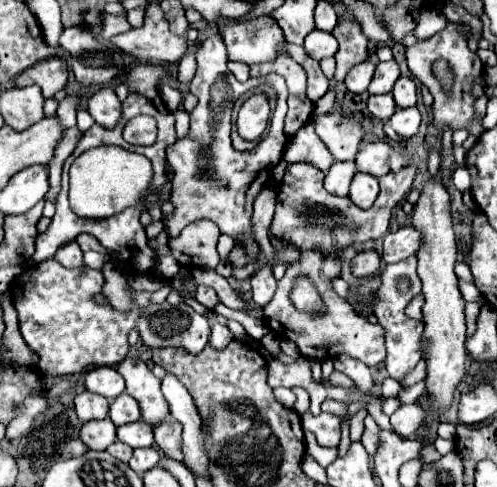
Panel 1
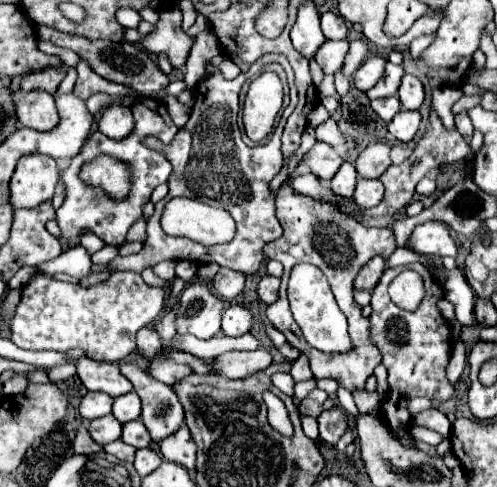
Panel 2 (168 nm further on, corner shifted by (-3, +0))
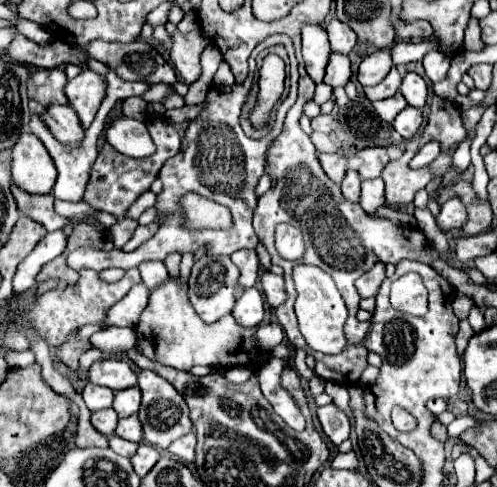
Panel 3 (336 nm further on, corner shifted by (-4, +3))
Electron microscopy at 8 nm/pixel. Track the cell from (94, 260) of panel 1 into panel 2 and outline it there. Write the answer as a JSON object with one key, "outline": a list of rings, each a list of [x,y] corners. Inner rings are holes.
{"outline":[[[94,234],[83,235],[80,238],[80,243],[88,250],[90,255],[100,250],[105,245],[105,243]]]}

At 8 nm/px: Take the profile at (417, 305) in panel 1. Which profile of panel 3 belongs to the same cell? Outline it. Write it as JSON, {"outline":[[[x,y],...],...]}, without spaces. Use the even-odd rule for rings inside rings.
{"outline":[[[458,295],[458,297],[454,299],[452,307],[454,307],[454,313],[456,313],[456,317],[458,317],[458,319],[468,319],[468,313],[470,313],[470,309],[472,309],[472,307],[476,307],[476,303],[474,303],[470,297]]]}

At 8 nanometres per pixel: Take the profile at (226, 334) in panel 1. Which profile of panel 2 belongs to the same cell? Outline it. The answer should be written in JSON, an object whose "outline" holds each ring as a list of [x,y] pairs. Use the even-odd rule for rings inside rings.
{"outline":[[[237,304],[237,306],[229,306],[223,314],[223,324],[221,324],[221,332],[225,336],[243,336],[251,330],[253,324],[253,316],[251,310]]]}

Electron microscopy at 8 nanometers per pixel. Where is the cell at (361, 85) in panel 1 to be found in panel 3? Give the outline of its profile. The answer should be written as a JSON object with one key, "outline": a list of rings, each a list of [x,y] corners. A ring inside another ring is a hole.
{"outline":[[[386,49],[374,51],[362,59],[360,69],[358,69],[358,81],[362,85],[376,85],[388,75],[390,69],[392,69],[390,51],[386,51]]]}

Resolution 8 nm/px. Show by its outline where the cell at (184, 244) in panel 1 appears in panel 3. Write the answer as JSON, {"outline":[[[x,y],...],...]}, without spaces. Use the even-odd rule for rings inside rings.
{"outline":[[[187,193],[181,199],[188,229],[228,229],[232,227],[232,217],[226,207],[204,199],[196,193]]]}

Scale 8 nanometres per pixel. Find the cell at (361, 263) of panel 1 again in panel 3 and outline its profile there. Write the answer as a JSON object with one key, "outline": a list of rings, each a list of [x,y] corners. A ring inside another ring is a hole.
{"outline":[[[376,263],[368,273],[364,273],[358,281],[356,281],[356,289],[362,297],[376,297],[382,281],[384,281],[384,263]]]}

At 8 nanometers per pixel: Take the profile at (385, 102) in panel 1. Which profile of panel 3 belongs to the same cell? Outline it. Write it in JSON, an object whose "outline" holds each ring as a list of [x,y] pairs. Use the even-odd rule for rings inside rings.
{"outline":[[[398,91],[394,97],[390,97],[390,99],[382,99],[382,101],[374,101],[372,105],[374,105],[374,109],[376,109],[376,113],[380,115],[382,121],[392,123],[394,117],[396,117],[408,103],[406,103],[406,99],[402,97],[402,93]]]}

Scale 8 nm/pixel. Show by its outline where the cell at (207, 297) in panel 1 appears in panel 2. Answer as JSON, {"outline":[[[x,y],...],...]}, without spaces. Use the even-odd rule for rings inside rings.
{"outline":[[[221,268],[221,270],[217,272],[217,276],[211,280],[211,290],[213,290],[215,296],[219,296],[221,300],[231,302],[231,300],[243,290],[243,284],[245,284],[245,276],[243,276],[243,274]]]}

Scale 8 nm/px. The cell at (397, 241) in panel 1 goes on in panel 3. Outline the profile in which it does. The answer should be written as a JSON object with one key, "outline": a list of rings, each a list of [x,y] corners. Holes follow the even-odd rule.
{"outline":[[[452,197],[452,199],[448,199],[448,201],[442,205],[440,215],[436,217],[436,223],[438,223],[440,229],[450,231],[450,229],[454,229],[454,227],[458,229],[460,225],[464,225],[466,219],[468,219],[468,215],[466,215],[466,209],[464,209],[462,201],[456,199],[456,197]]]}

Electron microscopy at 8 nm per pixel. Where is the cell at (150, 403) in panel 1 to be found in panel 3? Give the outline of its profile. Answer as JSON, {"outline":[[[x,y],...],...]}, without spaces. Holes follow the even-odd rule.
{"outline":[[[142,371],[138,375],[138,387],[142,389],[142,405],[140,405],[140,423],[144,429],[144,441],[158,447],[168,449],[172,441],[176,441],[182,435],[188,435],[192,431],[192,421],[188,417],[188,405],[184,397],[160,375],[154,371]]]}

